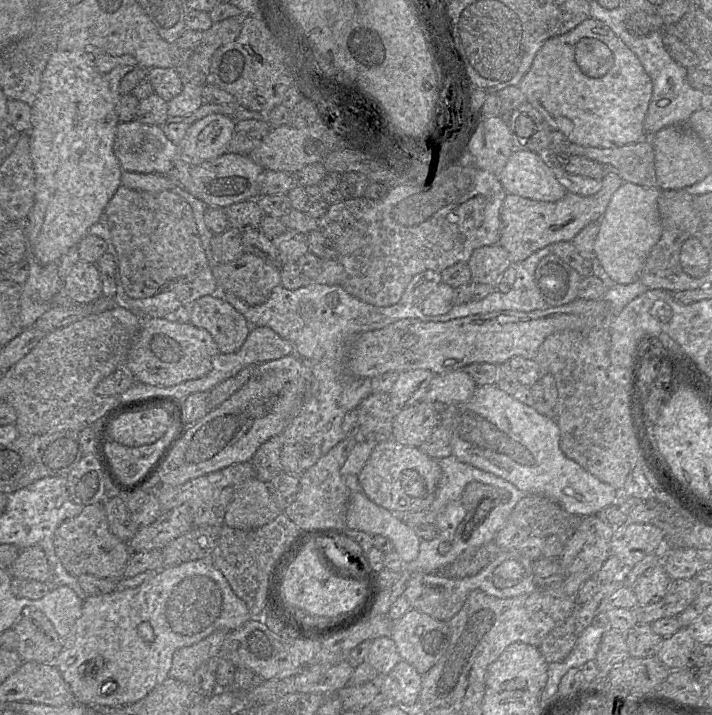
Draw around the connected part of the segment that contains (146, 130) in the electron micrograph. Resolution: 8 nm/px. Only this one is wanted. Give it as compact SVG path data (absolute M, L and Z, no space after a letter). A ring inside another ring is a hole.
M136 119L119 122L113 151L123 171L144 174L167 175L178 158L178 146L165 136L161 126L144 124Z

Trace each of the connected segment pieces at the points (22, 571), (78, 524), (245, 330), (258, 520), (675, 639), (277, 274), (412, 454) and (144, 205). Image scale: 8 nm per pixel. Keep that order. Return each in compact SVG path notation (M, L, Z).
M37 545L23 548L14 563L8 568L14 578L32 579L50 584L52 569L44 550Z
M100 503L85 506L79 515L65 520L54 533L54 549L70 574L76 577L91 574L116 580L123 577L132 554L128 543L111 532L105 510Z
M218 293L202 296L191 304L190 323L207 330L222 353L240 349L251 331L244 315Z
M255 477L235 492L226 508L224 524L241 530L252 530L273 521L282 512L267 483Z
M681 628L674 635L664 638L656 658L670 671L688 667L696 641L686 628Z
M244 253L238 259L212 266L217 292L230 292L251 306L263 304L272 290L281 284L281 271L252 253Z
M390 438L376 444L357 477L363 493L377 505L391 512L417 512L429 509L434 502L442 470L436 459L429 457L419 448L404 446Z
M120 185L104 213L120 260L121 282L131 298L148 298L171 291L179 280L193 280L209 265L192 208L172 190L136 191Z

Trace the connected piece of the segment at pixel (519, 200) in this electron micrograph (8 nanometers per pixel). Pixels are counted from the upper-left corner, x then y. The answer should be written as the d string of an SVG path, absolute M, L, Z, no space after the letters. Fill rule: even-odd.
M607 170L601 180L602 187L594 195L581 196L567 192L556 202L536 201L514 194L507 194L500 209L500 239L498 244L508 253L512 263L518 263L536 251L560 241L572 241L588 224L599 222L609 202L624 183L617 172Z

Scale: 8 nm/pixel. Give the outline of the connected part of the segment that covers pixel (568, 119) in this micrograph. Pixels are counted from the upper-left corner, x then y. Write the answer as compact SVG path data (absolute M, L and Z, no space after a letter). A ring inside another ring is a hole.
M589 17L567 33L546 40L518 87L551 128L561 131L571 143L618 148L646 137L643 124L652 97L651 78L634 52L600 20Z

